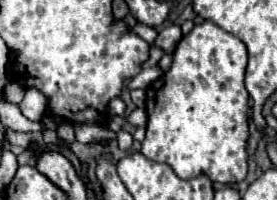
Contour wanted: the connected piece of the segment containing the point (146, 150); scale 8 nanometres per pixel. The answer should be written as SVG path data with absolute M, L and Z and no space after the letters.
M206 20L196 24L182 40L178 42L172 66L160 78L160 84L150 86L146 100L146 138L142 142L142 154L148 160L164 162L172 166L172 170L180 178L196 178L206 174L212 182L220 184L238 184L246 178L246 162L248 162L248 90L244 86L244 72L248 62L248 50L242 40L222 30L214 22Z

